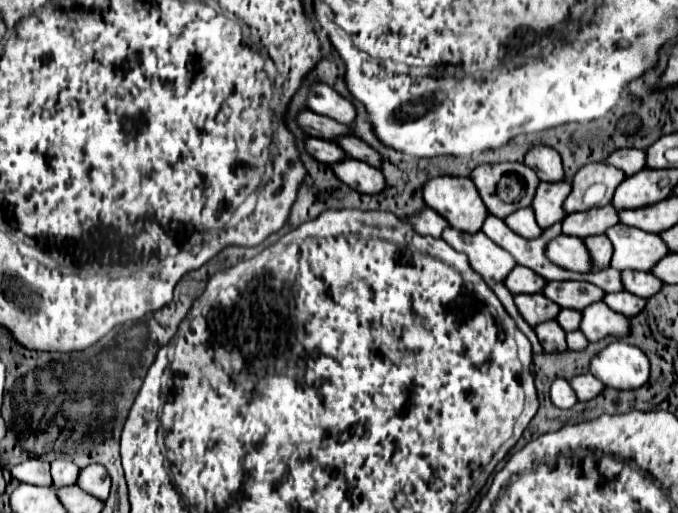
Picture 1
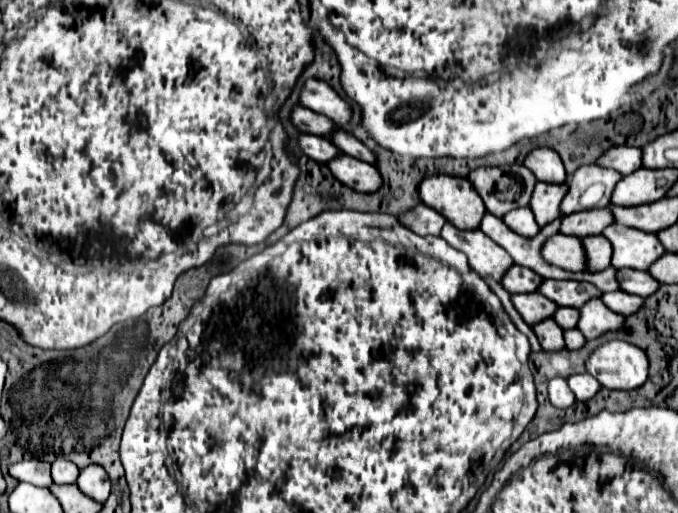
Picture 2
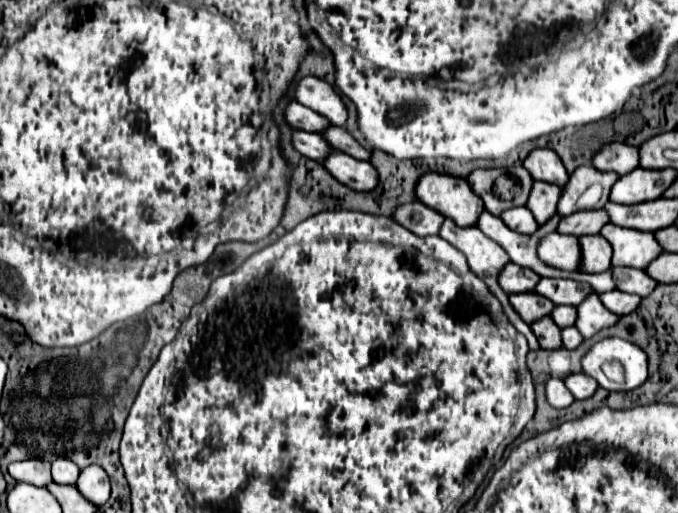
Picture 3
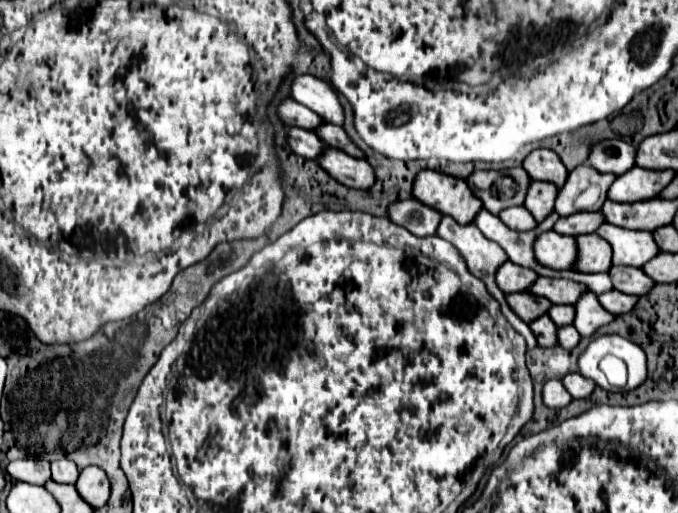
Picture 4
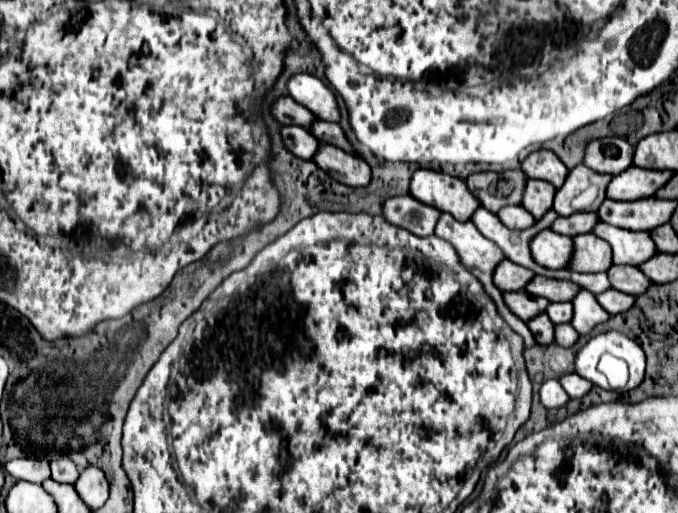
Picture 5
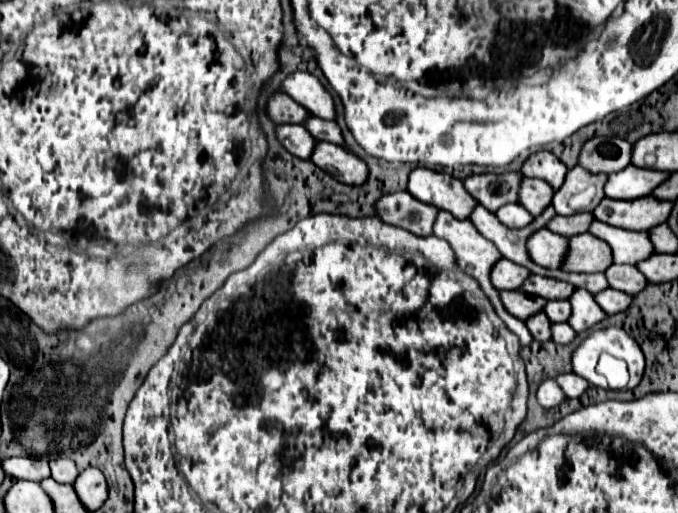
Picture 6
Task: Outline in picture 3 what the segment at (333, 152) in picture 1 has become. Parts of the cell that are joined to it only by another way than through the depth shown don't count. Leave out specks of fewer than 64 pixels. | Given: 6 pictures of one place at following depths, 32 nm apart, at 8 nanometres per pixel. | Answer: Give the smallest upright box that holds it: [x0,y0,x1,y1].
[294,130,332,162]

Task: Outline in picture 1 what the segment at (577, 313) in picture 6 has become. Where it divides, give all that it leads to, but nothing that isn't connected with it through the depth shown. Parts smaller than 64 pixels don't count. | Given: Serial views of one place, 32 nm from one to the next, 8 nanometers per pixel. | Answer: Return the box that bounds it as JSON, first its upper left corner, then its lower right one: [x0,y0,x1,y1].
[580,302,630,342]

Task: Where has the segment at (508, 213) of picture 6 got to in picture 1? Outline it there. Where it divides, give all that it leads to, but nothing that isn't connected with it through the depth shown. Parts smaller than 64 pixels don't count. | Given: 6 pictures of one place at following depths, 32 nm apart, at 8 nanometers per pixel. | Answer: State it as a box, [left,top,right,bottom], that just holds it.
[506,208,542,238]

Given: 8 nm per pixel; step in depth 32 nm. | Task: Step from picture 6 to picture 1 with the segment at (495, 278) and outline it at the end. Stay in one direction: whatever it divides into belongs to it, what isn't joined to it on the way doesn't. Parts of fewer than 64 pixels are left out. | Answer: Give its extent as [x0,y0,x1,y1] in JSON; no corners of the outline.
[504,266,548,294]

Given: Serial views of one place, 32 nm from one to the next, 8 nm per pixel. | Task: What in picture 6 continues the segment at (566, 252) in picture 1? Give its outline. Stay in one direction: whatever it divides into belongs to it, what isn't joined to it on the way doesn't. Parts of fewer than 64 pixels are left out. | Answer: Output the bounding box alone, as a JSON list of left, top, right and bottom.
[528,228,568,268]

